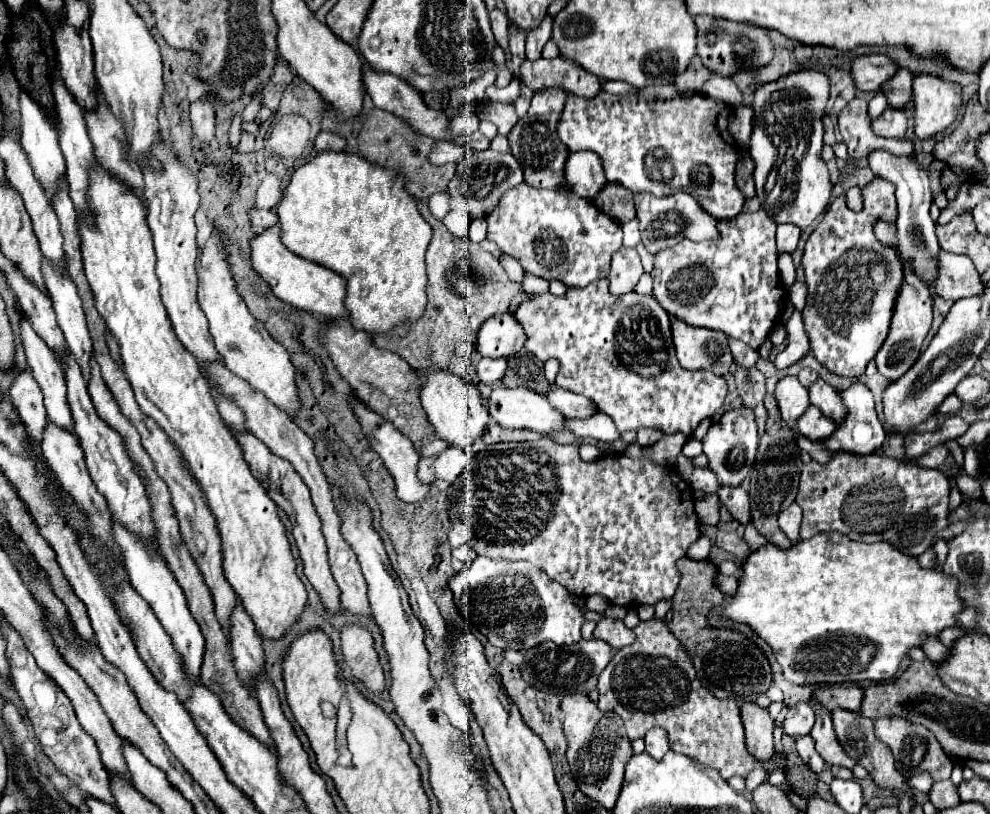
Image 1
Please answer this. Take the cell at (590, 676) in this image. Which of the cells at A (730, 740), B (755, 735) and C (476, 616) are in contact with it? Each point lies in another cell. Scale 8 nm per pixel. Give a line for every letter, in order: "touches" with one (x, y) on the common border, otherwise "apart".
A: touches (603, 669)
B: apart
C: touches (553, 642)

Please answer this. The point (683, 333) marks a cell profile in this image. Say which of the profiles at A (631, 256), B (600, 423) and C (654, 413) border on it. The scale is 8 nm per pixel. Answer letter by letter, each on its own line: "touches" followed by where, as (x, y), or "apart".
A: apart
B: apart
C: touches (677, 357)

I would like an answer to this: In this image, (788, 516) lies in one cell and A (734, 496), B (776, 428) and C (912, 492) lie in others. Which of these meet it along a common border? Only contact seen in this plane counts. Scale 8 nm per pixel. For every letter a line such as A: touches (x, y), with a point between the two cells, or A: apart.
A: apart
B: touches (779, 525)
C: touches (801, 519)

